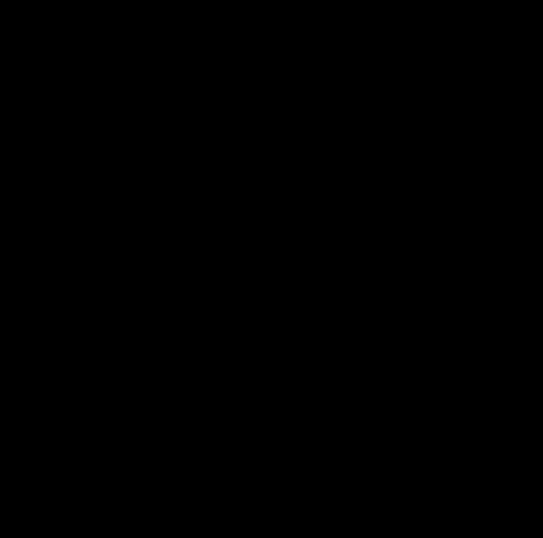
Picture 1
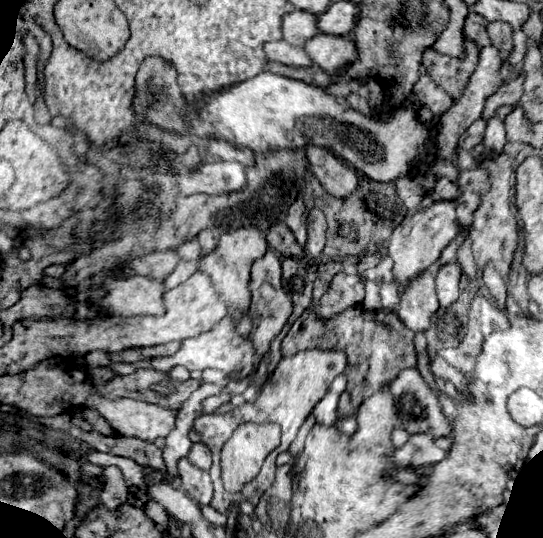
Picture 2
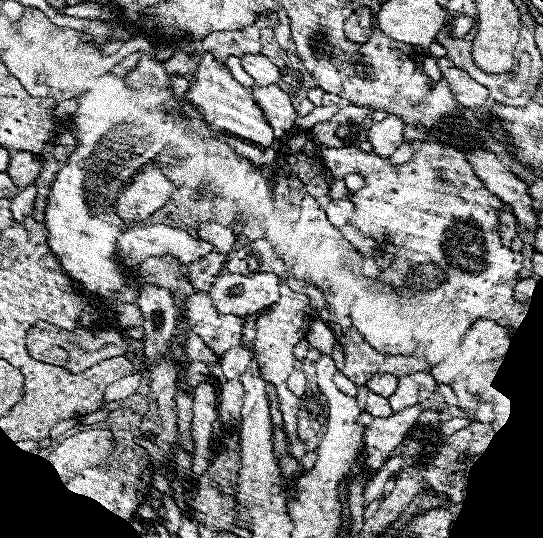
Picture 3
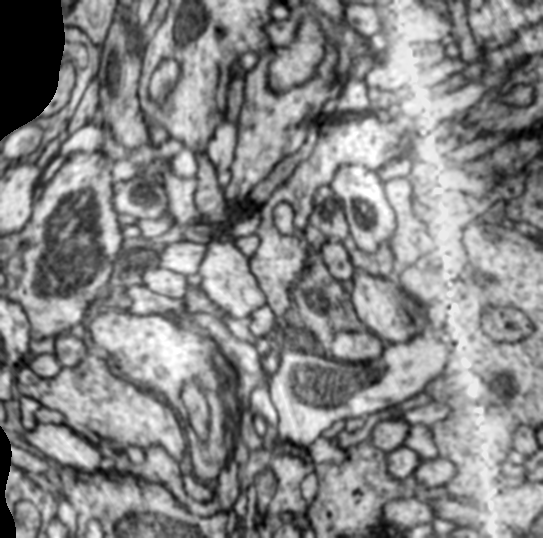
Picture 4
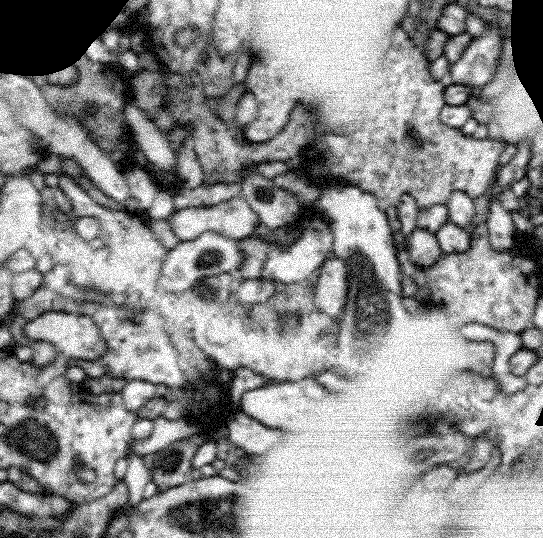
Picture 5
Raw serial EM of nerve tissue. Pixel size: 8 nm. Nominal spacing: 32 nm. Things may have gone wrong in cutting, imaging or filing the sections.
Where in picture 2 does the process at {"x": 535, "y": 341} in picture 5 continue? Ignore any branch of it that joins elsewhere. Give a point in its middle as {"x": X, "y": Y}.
{"x": 475, "y": 25}

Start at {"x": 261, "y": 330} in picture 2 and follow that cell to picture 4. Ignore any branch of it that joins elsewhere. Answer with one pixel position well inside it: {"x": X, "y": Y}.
{"x": 370, "y": 217}

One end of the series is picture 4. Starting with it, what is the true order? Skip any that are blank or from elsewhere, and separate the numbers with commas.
4, 5, 3, 2

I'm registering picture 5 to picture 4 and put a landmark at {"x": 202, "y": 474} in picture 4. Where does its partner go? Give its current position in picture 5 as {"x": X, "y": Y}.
{"x": 465, "y": 454}

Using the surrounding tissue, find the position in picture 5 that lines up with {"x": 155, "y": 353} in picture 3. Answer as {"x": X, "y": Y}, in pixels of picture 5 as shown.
{"x": 243, "y": 166}

